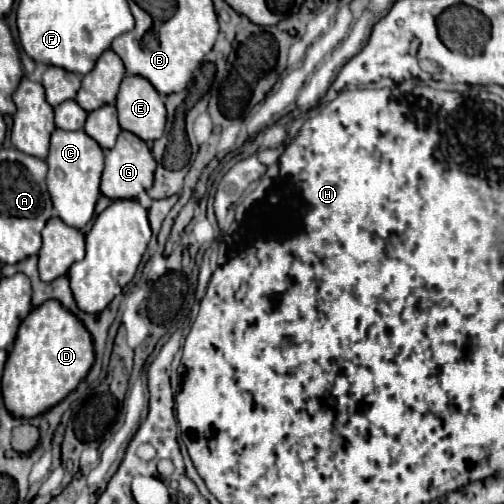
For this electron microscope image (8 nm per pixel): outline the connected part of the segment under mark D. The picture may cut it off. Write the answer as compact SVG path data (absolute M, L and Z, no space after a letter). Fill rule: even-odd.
M54 299L34 307L20 325L18 337L4 367L2 395L8 411L14 417L24 419L48 411L78 387L78 383L90 371L92 363L92 337L84 323L76 319L76 315L64 311L64 307L60 307L60 303Z

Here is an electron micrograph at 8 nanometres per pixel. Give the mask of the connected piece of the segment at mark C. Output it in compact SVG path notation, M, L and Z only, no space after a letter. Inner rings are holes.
M60 131L52 133L48 163L48 193L52 197L56 215L70 227L82 229L94 215L100 197L100 175L104 169L104 149L86 131Z

